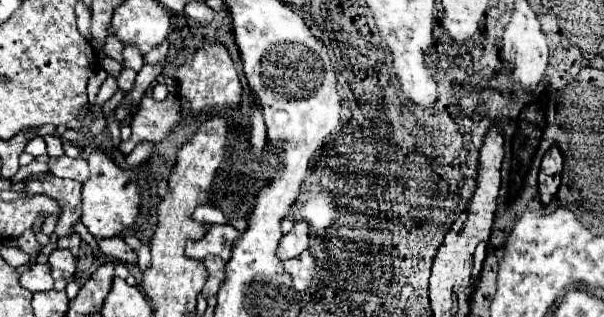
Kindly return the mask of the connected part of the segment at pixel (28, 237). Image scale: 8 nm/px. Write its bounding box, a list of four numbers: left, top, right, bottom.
[16,231,40,253]

